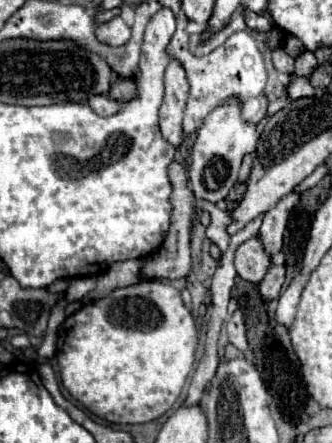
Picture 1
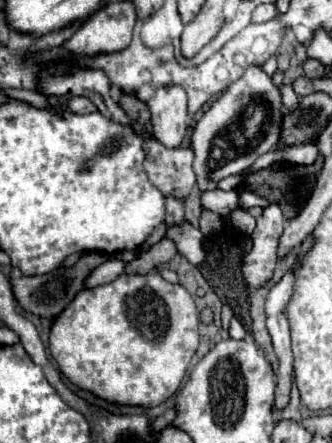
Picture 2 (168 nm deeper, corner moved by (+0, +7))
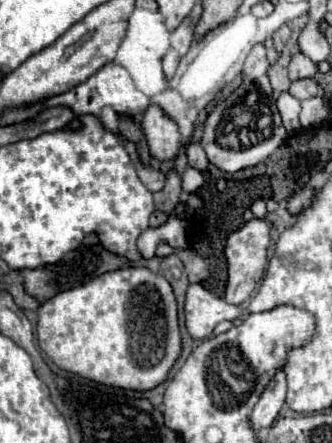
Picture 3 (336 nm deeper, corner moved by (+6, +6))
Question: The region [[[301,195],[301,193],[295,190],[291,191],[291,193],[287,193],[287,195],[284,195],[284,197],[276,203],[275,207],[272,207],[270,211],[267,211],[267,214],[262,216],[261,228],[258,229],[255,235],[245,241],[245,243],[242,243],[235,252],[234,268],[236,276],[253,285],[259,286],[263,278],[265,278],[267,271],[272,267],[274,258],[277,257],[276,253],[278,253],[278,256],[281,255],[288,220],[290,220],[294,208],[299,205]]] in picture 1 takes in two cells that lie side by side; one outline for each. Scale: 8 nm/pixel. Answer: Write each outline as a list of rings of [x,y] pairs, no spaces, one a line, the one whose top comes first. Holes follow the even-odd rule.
[[[295,190],[287,193],[276,203],[275,207],[272,207],[270,211],[267,211],[267,214],[262,216],[262,225],[258,232],[266,251],[273,258],[277,257],[276,253],[278,256],[281,255],[288,220],[290,220],[294,208],[299,205],[301,195]]]
[[[259,232],[242,243],[235,252],[234,268],[236,276],[253,285],[258,285],[274,263],[273,256],[266,251]]]

